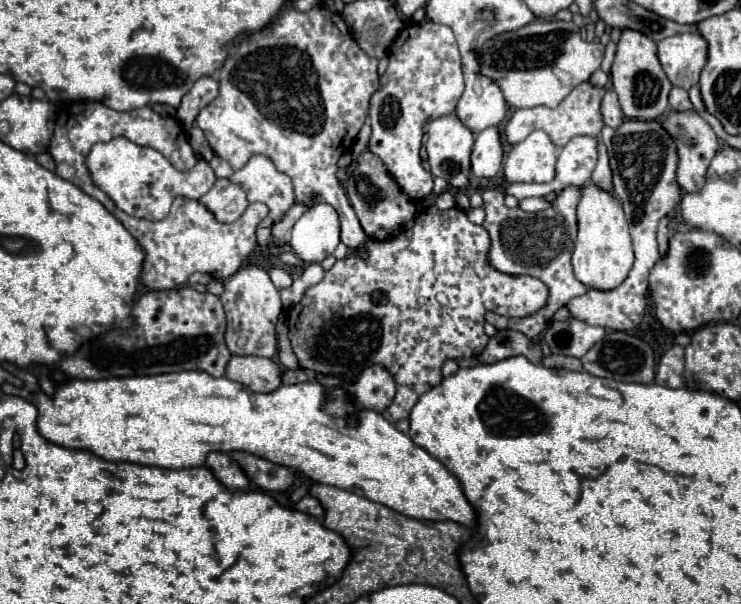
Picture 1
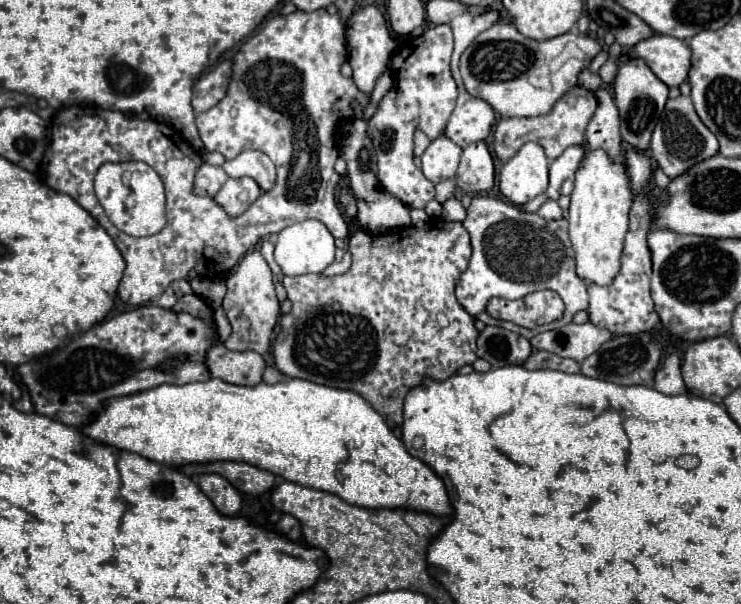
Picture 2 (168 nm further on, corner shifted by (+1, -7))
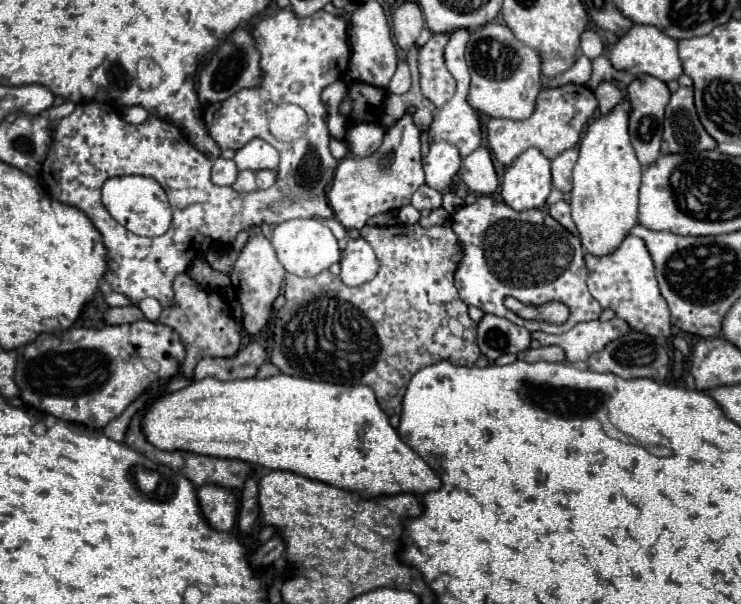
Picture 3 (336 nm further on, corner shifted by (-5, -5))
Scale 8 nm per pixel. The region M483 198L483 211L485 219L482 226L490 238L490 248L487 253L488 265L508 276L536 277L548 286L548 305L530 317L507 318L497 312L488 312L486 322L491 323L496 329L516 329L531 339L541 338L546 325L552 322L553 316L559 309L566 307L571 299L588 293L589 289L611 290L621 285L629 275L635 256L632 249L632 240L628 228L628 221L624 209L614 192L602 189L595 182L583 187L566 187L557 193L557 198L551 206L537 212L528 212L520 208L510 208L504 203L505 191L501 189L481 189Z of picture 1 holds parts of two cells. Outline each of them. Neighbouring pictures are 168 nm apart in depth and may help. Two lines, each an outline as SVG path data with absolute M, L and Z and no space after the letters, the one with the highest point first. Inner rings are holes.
M595 182L580 187L581 197L576 204L577 236L572 253L575 277L592 289L611 290L621 285L629 275L635 256L624 209L614 192L602 189Z
M566 187L557 193L551 206L537 212L528 212L520 208L510 208L504 203L505 191L501 189L481 189L485 219L482 226L490 238L487 253L488 265L508 276L536 277L548 286L548 305L530 317L507 318L497 312L488 312L486 322L496 329L516 329L531 339L541 338L546 325L552 322L559 309L566 307L571 299L588 293L589 286L575 277L572 268L572 253L577 236L576 204L579 204L581 190L579 187Z

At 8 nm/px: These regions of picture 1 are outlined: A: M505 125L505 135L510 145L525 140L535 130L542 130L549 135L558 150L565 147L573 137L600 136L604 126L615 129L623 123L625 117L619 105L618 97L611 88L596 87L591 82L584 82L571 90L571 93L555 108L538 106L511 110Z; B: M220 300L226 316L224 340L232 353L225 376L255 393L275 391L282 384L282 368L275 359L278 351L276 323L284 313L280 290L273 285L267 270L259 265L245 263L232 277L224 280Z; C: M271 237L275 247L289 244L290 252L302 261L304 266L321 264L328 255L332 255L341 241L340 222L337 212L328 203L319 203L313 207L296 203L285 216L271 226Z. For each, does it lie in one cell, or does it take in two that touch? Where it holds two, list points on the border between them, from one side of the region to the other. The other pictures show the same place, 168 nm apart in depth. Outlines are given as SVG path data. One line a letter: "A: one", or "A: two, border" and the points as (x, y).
A: two, border (607, 88), (599, 105), (604, 125)
B: two, border (232, 354), (253, 355), (274, 358)
C: two, border (309, 207), (292, 225), (288, 243)

